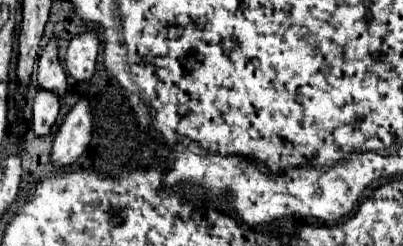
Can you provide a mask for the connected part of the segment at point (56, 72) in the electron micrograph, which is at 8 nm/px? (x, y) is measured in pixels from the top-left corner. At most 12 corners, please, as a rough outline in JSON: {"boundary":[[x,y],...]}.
{"boundary":[[52,36],[38,58],[38,86],[62,96],[68,88]]}

